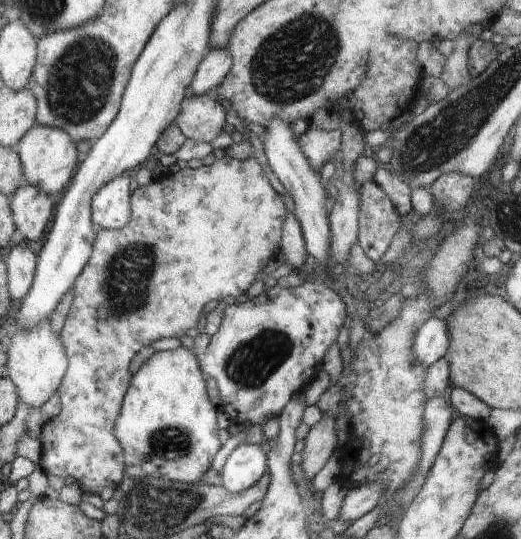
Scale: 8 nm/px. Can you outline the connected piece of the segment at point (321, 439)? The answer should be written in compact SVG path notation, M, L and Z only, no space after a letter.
M323 414L319 424L308 432L305 449L301 452L301 468L304 482L313 481L315 476L325 467L329 458L338 451L336 447L336 417Z

